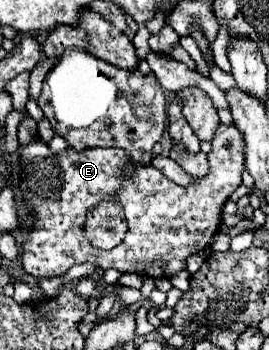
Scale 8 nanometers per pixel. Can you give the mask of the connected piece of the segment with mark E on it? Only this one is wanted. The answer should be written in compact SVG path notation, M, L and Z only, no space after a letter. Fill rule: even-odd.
M219 125L211 143L213 143L213 149L207 155L209 173L205 177L195 177L191 185L183 187L183 185L177 185L175 181L167 179L161 171L157 171L151 165L129 167L131 161L123 149L91 147L85 151L73 151L67 147L59 155L53 155L53 153L49 153L49 145L39 135L33 135L31 143L21 145L21 149L19 149L19 165L21 165L19 189L23 193L25 205L33 213L33 227L27 229L25 241L21 243L21 265L23 265L25 273L29 273L33 277L51 279L51 277L65 275L77 263L93 263L97 267L97 273L103 273L105 269L117 269L119 273L137 273L137 275L155 277L155 279L177 275L181 269L187 267L189 255L201 253L207 247L211 247L211 243L219 231L219 225L221 225L223 205L229 199L229 195L241 185L241 173L245 169L245 165L243 165L245 155L243 155L241 133L237 131L237 127ZM109 197L113 197L113 201L125 209L129 231L121 245L117 245L111 251L101 251L87 241L83 225L85 225L87 213L91 209L95 209L101 201L107 201Z

